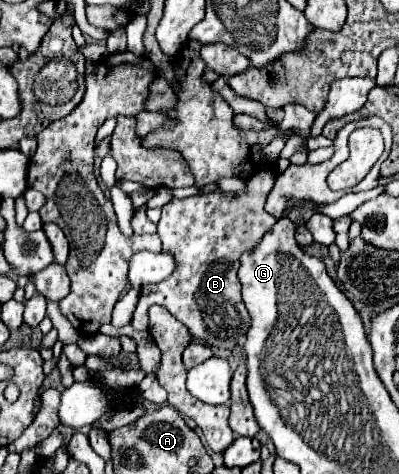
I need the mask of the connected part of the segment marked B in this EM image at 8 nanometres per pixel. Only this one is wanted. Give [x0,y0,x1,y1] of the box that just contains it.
[132,171,276,351]

